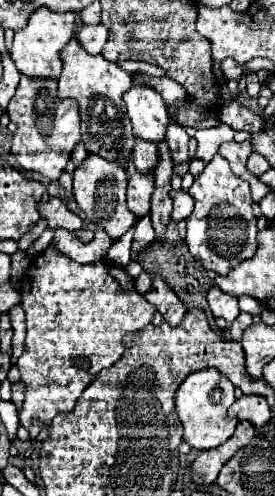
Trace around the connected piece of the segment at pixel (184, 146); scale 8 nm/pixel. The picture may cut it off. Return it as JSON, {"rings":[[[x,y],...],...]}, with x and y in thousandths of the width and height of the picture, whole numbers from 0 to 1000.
{"rings":[[[633,240],[611,252],[604,280],[611,280],[611,296],[618,296],[618,313],[625,313],[633,329],[662,329],[691,317],[684,313],[684,280],[691,276],[684,276],[676,260],[662,252],[647,252]]]}

